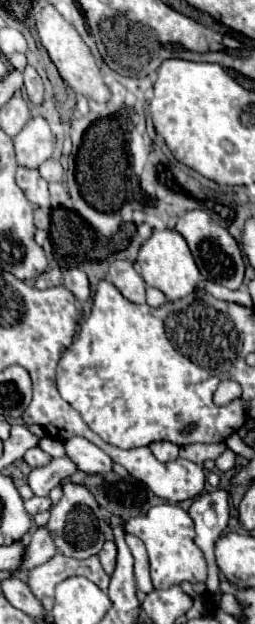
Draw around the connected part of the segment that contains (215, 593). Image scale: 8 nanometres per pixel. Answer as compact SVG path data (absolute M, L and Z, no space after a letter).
M213 489L207 493L201 493L193 499L191 507L187 509L189 517L195 523L195 543L203 551L209 577L207 577L207 591L215 603L221 599L219 591L219 567L215 563L215 541L221 537L221 533L227 527L229 521L229 503L227 503L227 491L225 489Z

